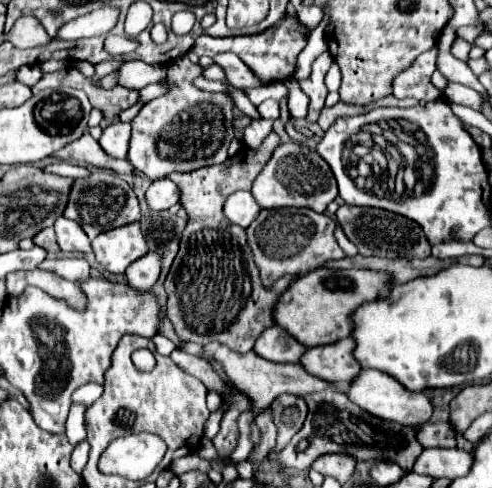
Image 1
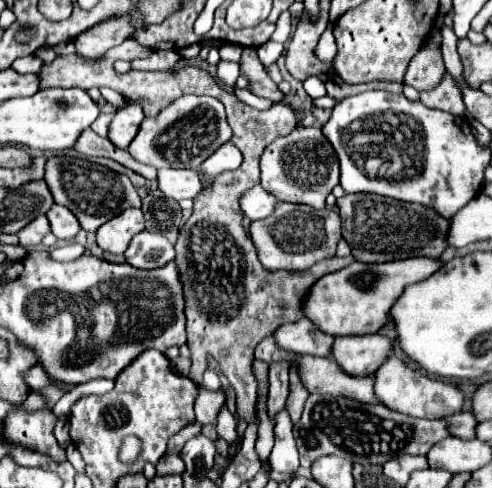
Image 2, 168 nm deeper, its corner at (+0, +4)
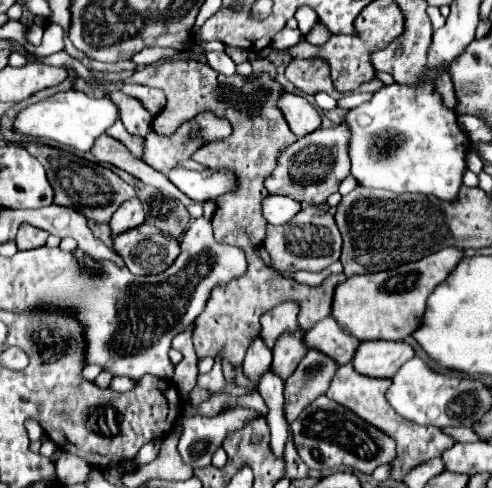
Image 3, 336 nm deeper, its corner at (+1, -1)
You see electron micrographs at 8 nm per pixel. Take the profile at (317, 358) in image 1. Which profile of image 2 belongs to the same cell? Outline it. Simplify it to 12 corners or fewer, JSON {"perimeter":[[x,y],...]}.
{"perimeter":[[381,333],[335,337],[331,359],[347,375],[373,375],[391,355]]}

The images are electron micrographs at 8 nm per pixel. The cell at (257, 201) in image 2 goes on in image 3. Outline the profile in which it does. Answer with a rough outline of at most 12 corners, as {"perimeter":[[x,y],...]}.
{"perimeter":[[268,196],[262,212],[268,224],[286,224],[302,204],[288,196]]}

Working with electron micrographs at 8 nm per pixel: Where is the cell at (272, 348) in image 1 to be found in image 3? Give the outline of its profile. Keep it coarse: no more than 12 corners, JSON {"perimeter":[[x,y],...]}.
{"perimeter":[[328,316],[304,342],[338,364],[348,364],[362,340]]}

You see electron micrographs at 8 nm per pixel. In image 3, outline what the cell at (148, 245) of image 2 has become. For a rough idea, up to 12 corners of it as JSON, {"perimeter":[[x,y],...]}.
{"perimeter":[[146,222],[112,236],[134,276],[160,274],[178,240]]}

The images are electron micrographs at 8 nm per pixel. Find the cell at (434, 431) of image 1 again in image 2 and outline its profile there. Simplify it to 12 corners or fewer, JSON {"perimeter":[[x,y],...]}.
{"perimeter":[[469,409],[443,417],[451,435],[475,439],[475,417]]}

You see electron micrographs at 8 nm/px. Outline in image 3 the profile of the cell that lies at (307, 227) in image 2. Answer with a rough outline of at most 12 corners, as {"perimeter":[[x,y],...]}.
{"perimeter":[[302,208],[266,226],[274,270],[320,272],[340,258],[334,216]]}

